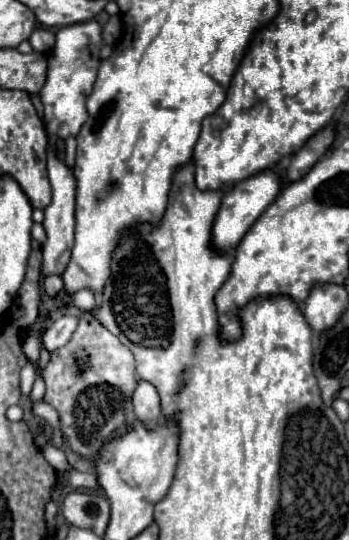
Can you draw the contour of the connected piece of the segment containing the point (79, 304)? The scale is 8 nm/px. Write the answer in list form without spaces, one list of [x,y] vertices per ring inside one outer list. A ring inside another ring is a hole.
[[[80,290],[76,296],[74,296],[74,304],[76,308],[80,310],[90,310],[90,312],[96,312],[98,306],[96,306],[96,300],[94,300],[94,294],[90,290]]]

